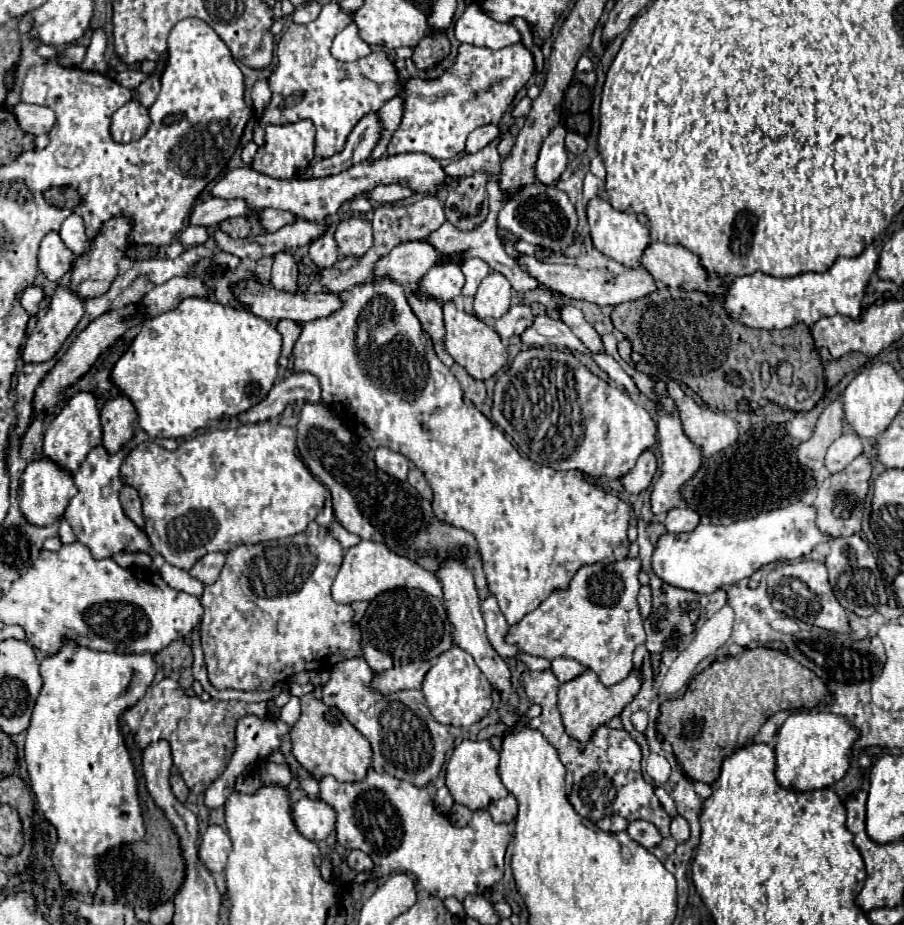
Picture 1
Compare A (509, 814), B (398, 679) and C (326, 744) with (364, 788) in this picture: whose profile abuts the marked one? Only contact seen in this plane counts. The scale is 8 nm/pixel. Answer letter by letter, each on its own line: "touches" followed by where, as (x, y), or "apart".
A: touches (494, 821)
B: apart
C: touches (345, 781)

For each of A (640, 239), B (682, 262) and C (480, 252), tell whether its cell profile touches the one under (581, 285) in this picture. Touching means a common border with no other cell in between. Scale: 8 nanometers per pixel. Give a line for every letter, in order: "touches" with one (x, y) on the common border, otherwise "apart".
A: touches (621, 263)
B: touches (649, 273)
C: touches (527, 272)

